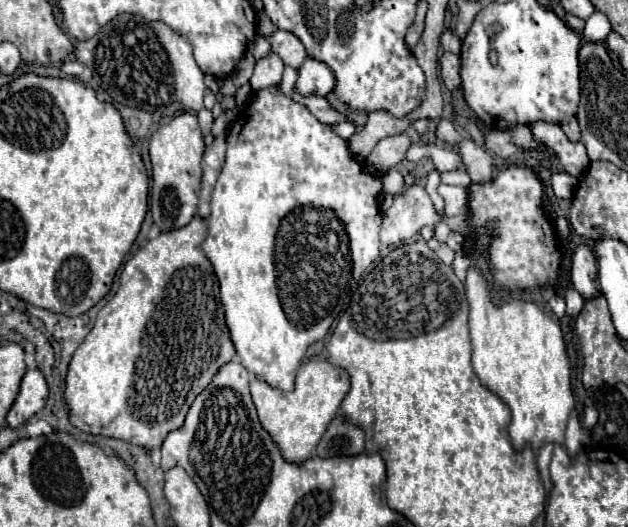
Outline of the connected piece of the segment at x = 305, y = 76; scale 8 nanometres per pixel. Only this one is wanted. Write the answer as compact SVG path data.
M307 58L303 66L299 68L299 78L295 84L295 90L301 92L303 96L327 96L329 92L335 90L335 76L333 70L315 58Z

